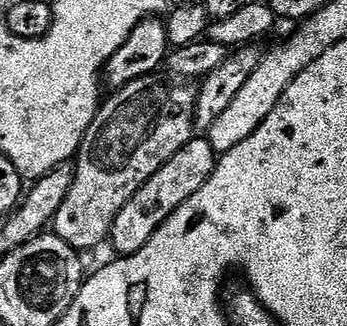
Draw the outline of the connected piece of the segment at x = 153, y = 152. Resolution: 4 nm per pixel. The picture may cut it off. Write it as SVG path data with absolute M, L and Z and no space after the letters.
M155 76L138 78L114 91L110 95L112 98L100 105L93 124L89 124L85 132L83 143L79 145L79 153L73 159L73 182L61 208L57 208L53 223L54 234L75 250L86 252L102 242L104 245L113 228L113 220L117 220L117 212L121 212L121 208L125 208L127 201L139 191L145 180L149 180L153 172L157 172L169 159L177 156L177 152L181 152L181 148L185 148L185 144L191 141L196 133L196 91L192 87L190 90L187 87L190 85L187 84L175 84L170 90L169 87L162 86L157 79Z

